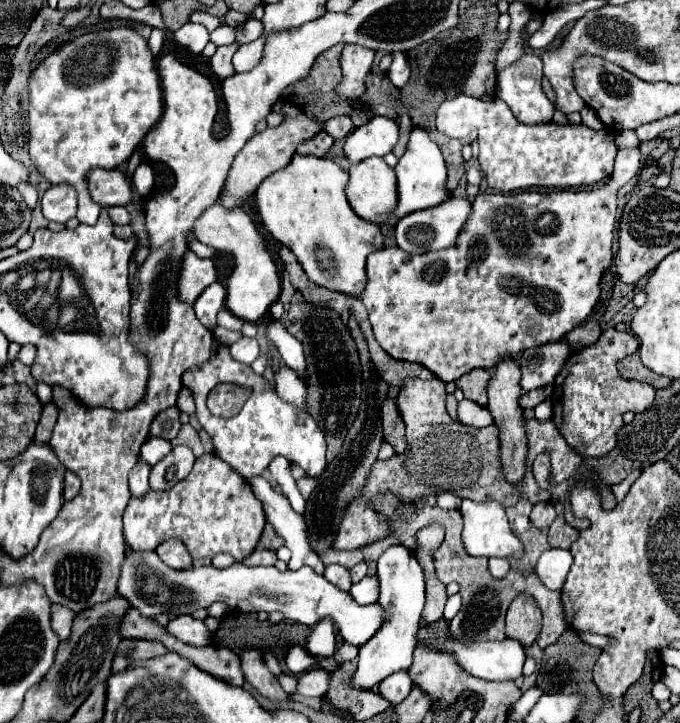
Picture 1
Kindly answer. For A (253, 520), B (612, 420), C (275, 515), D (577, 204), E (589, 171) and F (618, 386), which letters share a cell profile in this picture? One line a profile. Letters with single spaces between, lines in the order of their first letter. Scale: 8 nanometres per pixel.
A
B F
C
D
E

